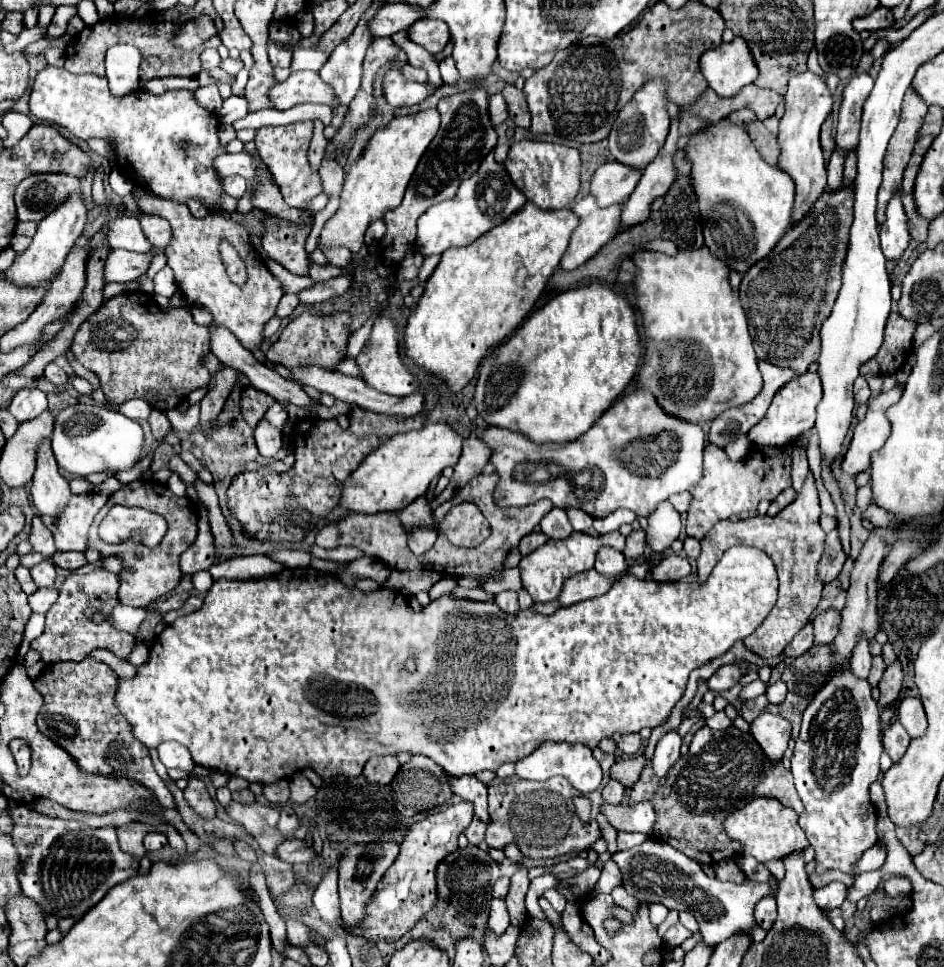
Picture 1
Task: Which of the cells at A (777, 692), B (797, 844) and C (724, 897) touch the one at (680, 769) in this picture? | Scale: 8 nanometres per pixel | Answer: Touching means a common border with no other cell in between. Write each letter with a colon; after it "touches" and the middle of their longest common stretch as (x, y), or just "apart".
A: apart
B: touches (743, 806)
C: touches (675, 848)

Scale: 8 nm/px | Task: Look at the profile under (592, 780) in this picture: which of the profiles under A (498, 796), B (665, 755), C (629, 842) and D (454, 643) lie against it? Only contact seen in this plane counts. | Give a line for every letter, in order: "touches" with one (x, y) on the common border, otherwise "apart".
A: touches (552, 777)
B: apart
C: apart
D: touches (555, 741)

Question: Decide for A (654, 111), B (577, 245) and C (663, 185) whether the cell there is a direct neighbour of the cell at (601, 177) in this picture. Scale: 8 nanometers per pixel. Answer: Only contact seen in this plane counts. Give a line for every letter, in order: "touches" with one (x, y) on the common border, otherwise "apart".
A: touches (626, 165)
B: touches (598, 205)
C: touches (634, 187)

